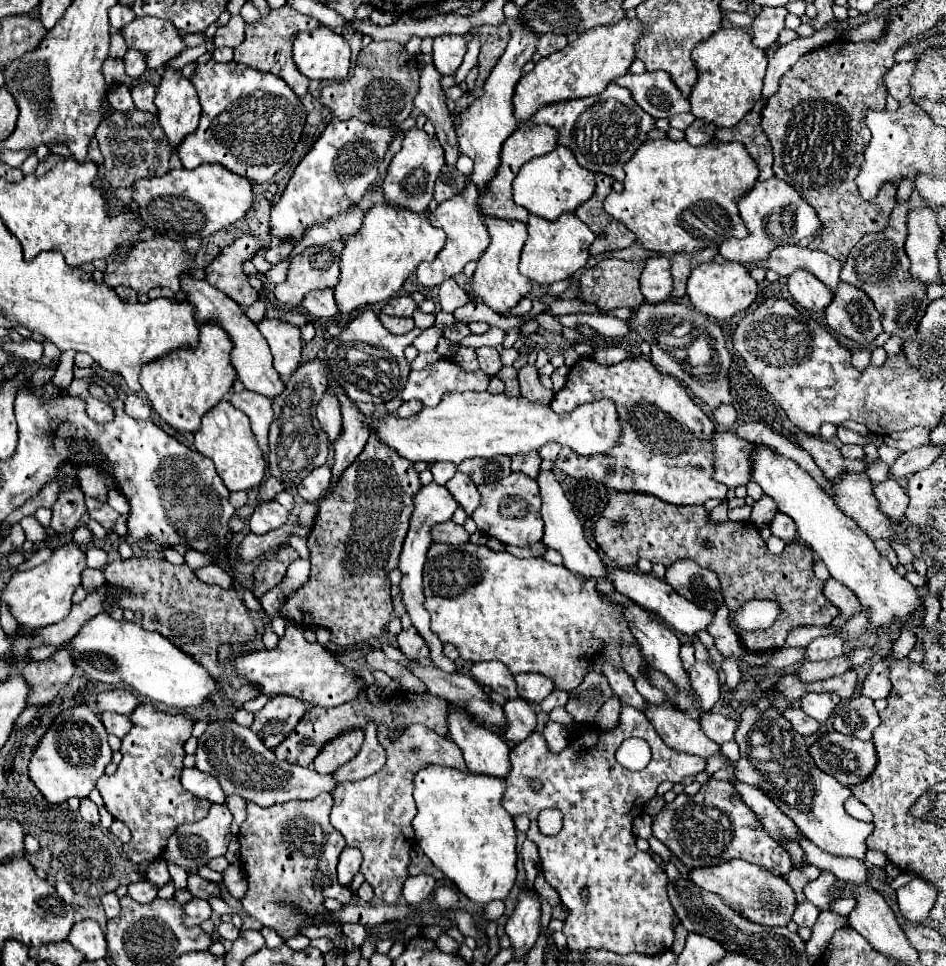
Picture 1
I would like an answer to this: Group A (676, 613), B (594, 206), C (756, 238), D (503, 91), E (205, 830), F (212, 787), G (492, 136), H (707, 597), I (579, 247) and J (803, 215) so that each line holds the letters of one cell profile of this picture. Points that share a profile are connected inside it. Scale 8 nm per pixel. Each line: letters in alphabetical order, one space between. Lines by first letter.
A
B
C J
D G
E
F
H
I

